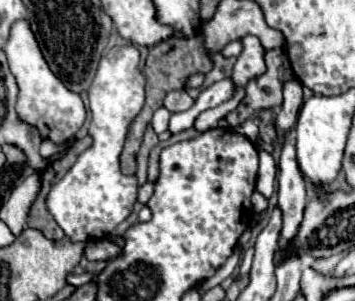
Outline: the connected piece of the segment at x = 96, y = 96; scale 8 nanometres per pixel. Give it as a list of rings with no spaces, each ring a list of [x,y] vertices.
[[[134,43],[114,47],[100,59],[96,77],[88,89],[90,95],[90,135],[94,143],[80,153],[72,169],[52,185],[46,207],[56,223],[64,229],[70,241],[92,241],[108,237],[118,223],[122,223],[134,203],[138,183],[134,175],[124,175],[120,171],[120,153],[132,119],[140,113],[144,105],[144,85],[146,79],[140,69],[140,49]]]

